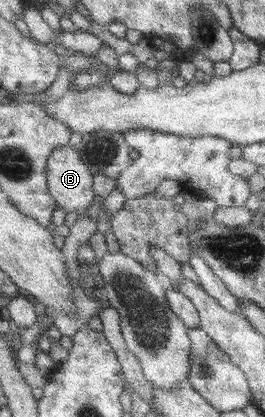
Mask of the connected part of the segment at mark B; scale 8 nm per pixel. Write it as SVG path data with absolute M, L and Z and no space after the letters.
M63 145L54 150L53 155L47 163L49 173L50 193L57 200L57 207L66 212L74 213L80 216L84 211L90 209L90 205L94 203L94 197L97 193L94 189L94 174L89 168L89 164L82 159L80 152L76 147Z

